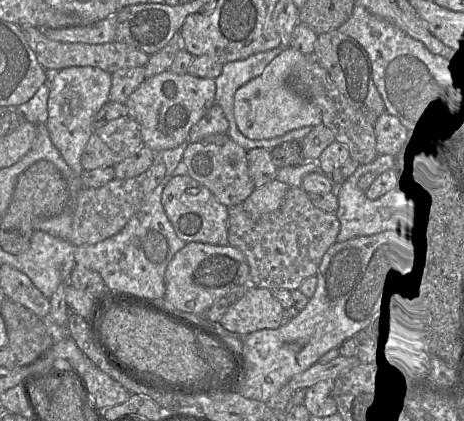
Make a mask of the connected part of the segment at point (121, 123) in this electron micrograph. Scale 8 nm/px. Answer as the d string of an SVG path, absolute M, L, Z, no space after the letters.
M129 114L95 129L81 154L84 170L115 166L133 155L143 140L140 125Z

